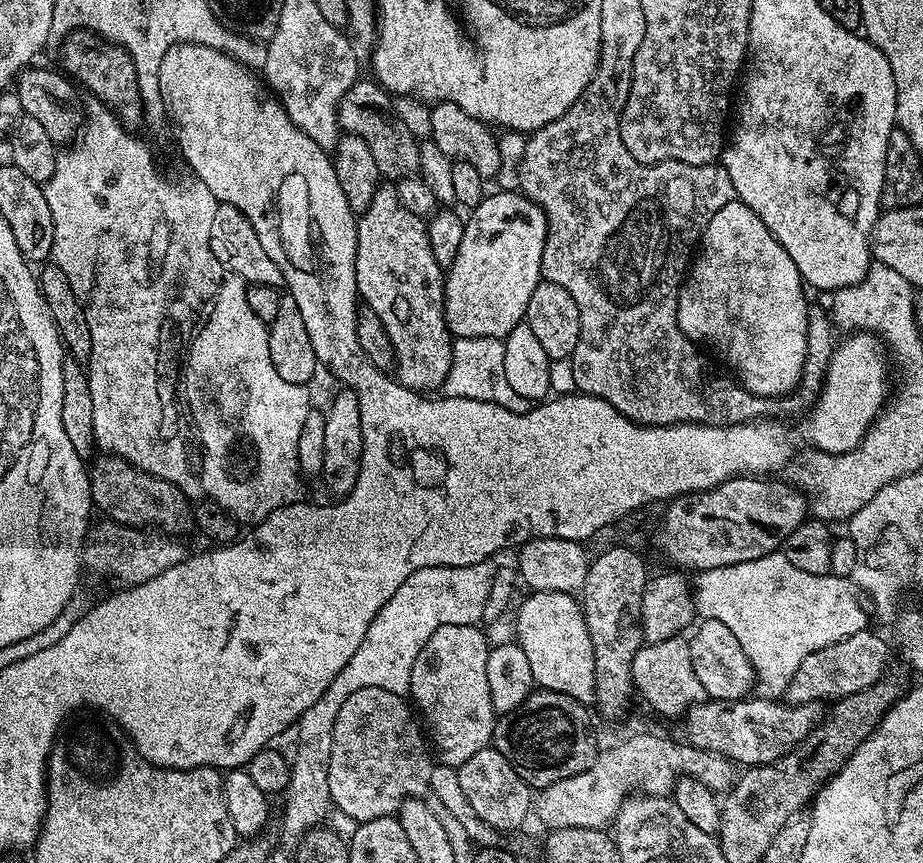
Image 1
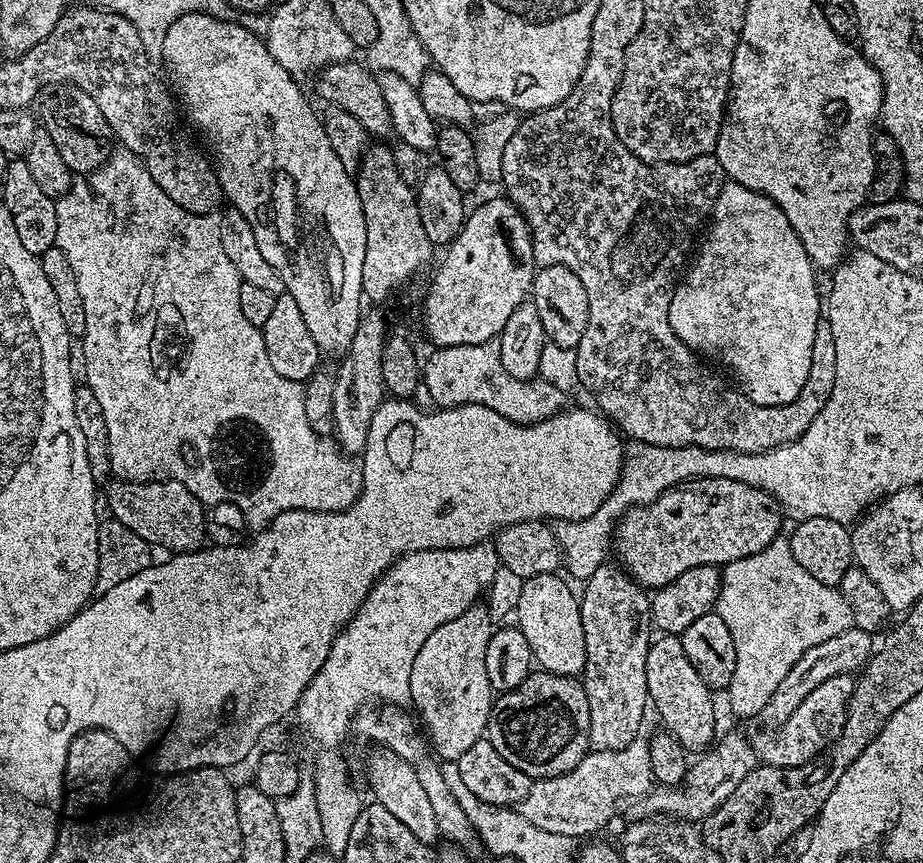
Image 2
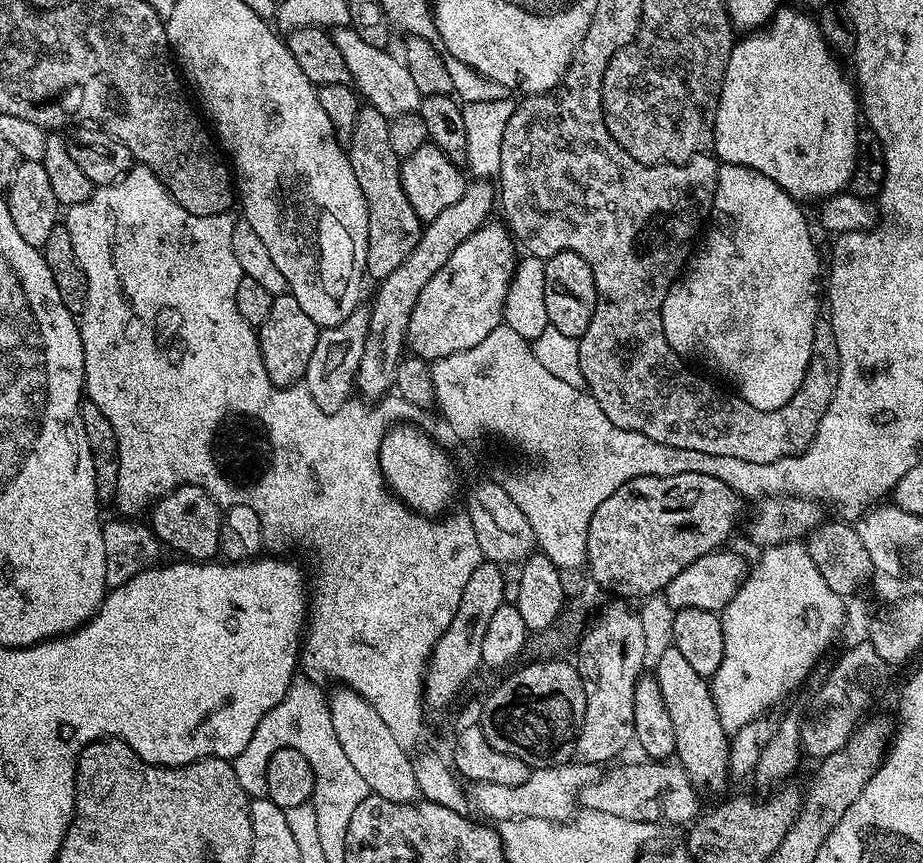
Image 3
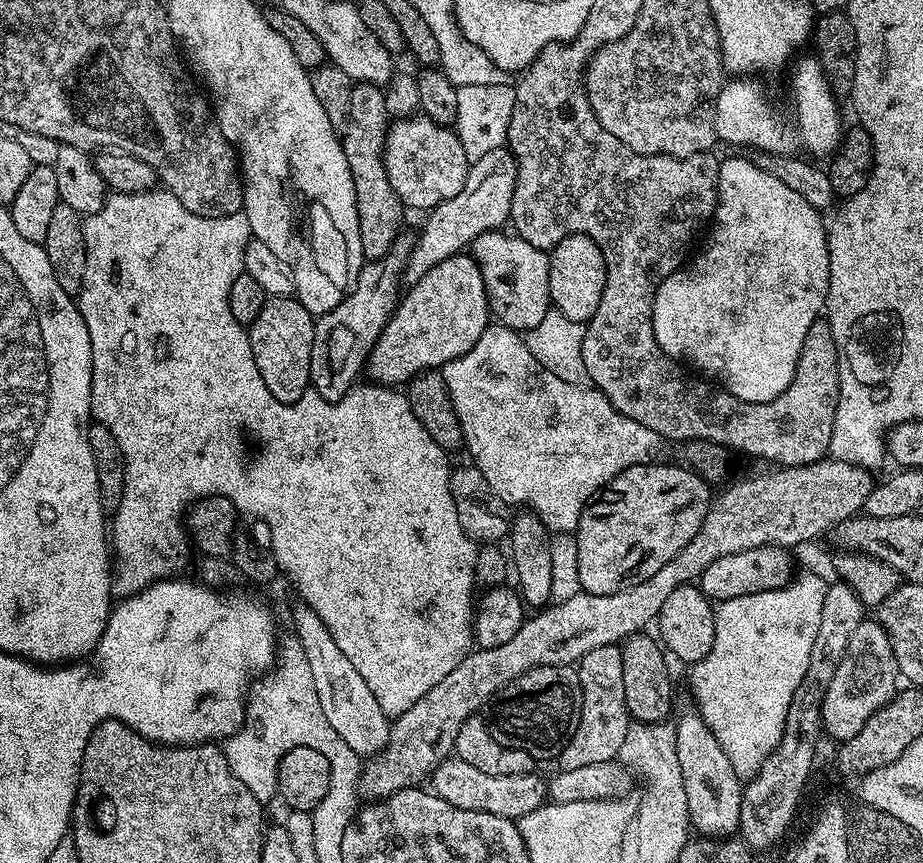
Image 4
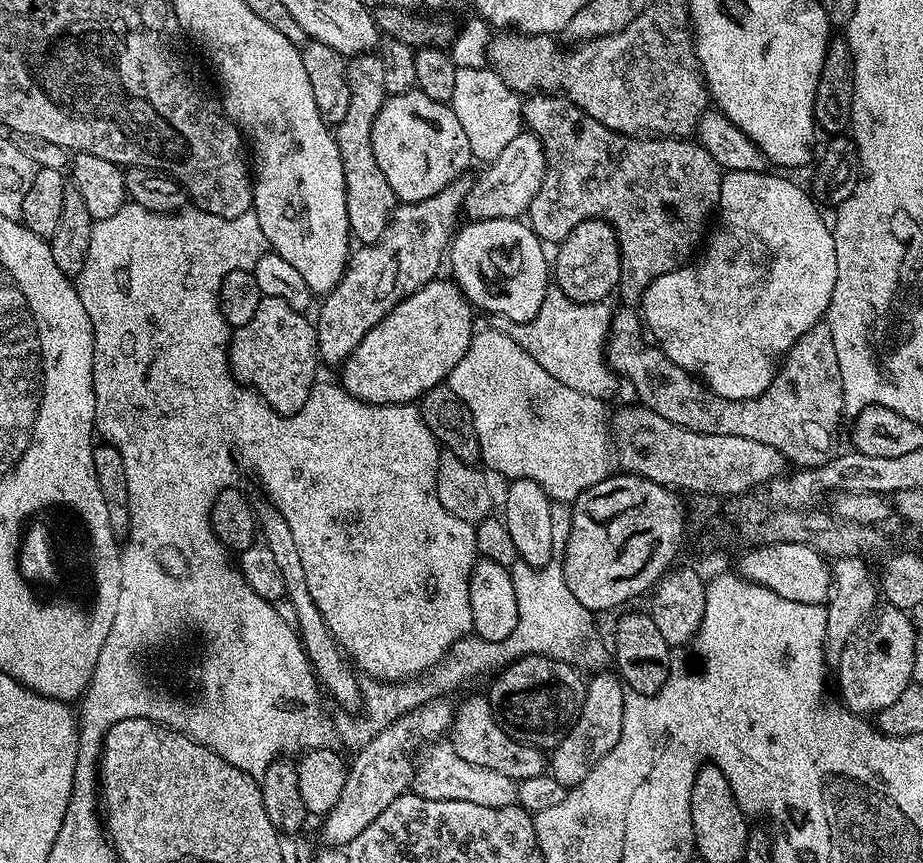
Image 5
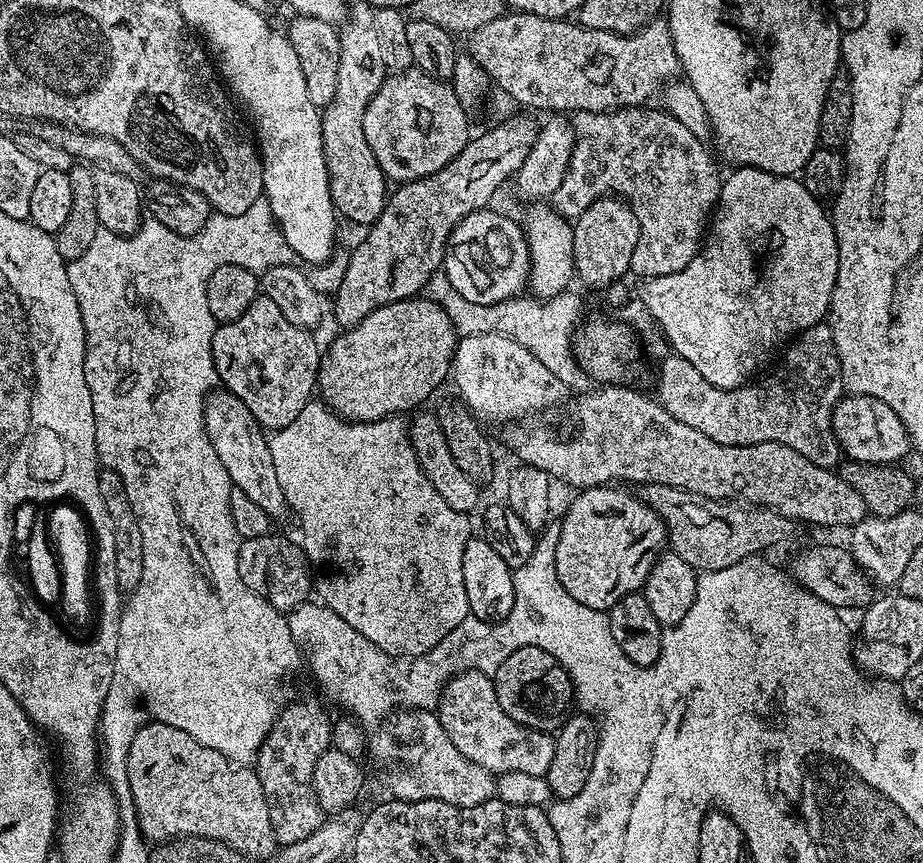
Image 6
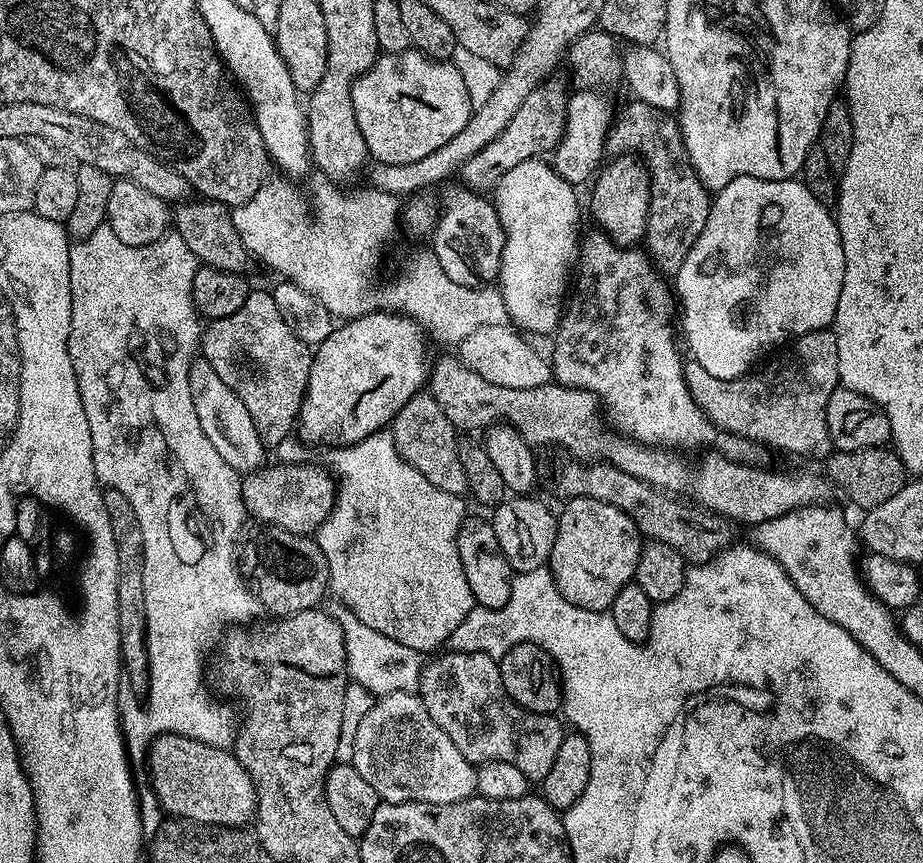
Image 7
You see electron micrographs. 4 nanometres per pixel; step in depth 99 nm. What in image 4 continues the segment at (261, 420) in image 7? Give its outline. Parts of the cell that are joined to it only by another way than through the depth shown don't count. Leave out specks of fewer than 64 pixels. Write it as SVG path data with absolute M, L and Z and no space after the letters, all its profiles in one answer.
M269 296L264 301L258 318L247 325L250 350L262 374L262 382L283 404L293 404L310 388L310 358L314 346L316 321L292 296Z

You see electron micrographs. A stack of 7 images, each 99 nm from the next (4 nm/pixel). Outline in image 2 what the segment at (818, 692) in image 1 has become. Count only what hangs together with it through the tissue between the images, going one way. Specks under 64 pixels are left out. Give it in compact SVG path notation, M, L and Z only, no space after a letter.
M853 626L842 634L834 634L834 638L826 638L826 642L818 642L818 646L812 647L811 650L806 650L806 654L802 654L802 658L798 658L798 662L790 666L790 674L786 674L786 678L778 682L778 690L770 694L770 702L766 702L759 719L764 720L763 723L768 726L786 722L786 718L790 718L790 714L794 714L794 710L798 710L798 706L802 706L802 701L817 686L822 686L826 678L859 673L873 654L872 640L874 640L873 633Z

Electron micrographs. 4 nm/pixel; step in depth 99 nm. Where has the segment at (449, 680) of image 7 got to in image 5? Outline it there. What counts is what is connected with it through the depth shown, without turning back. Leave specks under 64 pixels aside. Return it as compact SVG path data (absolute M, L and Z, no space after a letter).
M484 694L468 696L461 704L455 705L450 742L458 758L466 758L466 762L474 762L474 766L486 766L486 770L498 770L498 774L506 774L506 778L517 782L526 778L538 778L546 772L545 753L534 746L518 742L510 734L506 734L506 730L492 713L487 695Z

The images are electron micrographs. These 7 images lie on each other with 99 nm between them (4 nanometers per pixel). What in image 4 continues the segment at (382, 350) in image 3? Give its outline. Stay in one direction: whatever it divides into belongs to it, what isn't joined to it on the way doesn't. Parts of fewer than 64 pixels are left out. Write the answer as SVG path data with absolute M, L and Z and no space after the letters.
M507 147L493 150L481 159L469 163L468 177L454 198L431 209L424 220L424 229L416 240L402 277L405 285L411 286L422 278L438 262L451 256L459 256L479 236L503 229L512 214L512 199L516 185L516 160Z

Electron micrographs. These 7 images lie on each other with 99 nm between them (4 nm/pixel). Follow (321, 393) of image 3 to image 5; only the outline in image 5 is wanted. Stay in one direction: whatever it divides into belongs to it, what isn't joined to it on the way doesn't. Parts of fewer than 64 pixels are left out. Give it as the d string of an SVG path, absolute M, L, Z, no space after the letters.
M461 178L422 202L397 203L382 238L378 238L378 242L373 244L357 247L357 252L355 249L349 255L348 268L342 274L338 286L334 286L334 290L321 299L324 301L320 304L320 313L314 316L316 351L323 363L325 360L328 364L336 364L335 366L343 365L348 356L354 354L358 342L362 342L364 335L374 330L374 326L378 326L378 322L382 322L382 318L386 318L386 314L394 310L398 302L402 302L407 296L414 294L422 286L426 286L441 275L440 263L443 260L445 263L446 253L458 228L456 219L461 219L464 199L469 187L469 181Z

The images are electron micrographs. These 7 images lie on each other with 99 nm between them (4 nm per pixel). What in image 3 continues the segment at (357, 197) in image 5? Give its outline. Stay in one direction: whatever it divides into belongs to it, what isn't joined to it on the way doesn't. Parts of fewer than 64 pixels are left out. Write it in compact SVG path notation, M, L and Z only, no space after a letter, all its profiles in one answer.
M371 106L361 107L358 118L354 122L354 134L347 141L346 151L350 158L350 166L354 166L354 178L358 178L358 186L362 186L362 195L366 198L368 211L368 267L367 275L373 281L384 280L390 270L398 270L402 262L414 250L420 241L422 221L414 214L414 206L410 206L410 198L406 198L406 190L402 190L400 181L401 157L394 154L394 146L390 146L389 119Z

